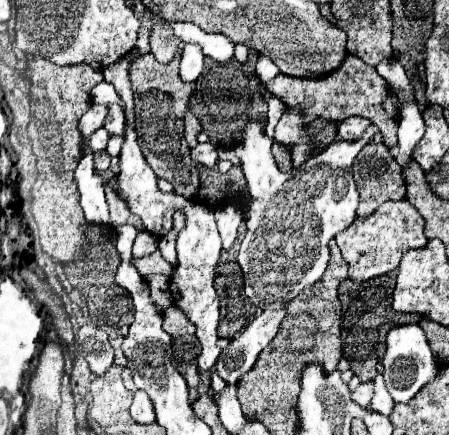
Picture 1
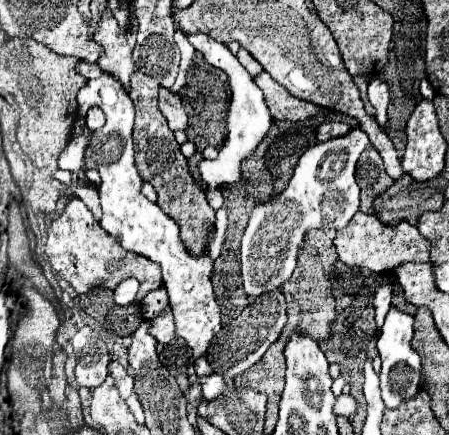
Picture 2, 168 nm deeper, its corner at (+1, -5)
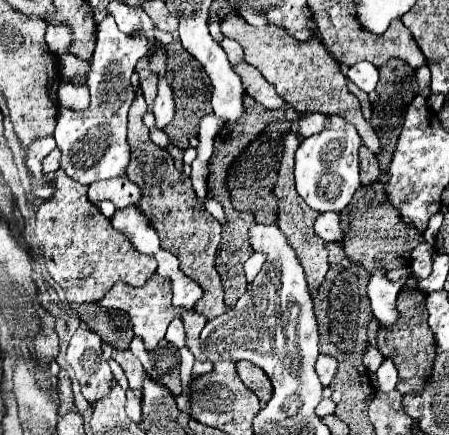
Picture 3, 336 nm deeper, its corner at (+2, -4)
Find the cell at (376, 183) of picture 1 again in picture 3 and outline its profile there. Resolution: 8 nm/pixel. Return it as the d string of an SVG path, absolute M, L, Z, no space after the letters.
M360 146L360 176L362 176L362 184L372 184L378 180L380 176L380 168L376 162L376 156L366 148Z

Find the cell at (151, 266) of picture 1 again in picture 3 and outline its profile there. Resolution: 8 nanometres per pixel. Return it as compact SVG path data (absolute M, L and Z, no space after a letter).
M58 168L52 186L52 196L36 212L34 232L40 242L46 268L66 292L66 300L70 304L96 302L118 280L124 280L130 286L142 286L148 276L154 274L154 268L158 266L154 264L154 258L142 256L128 240L122 240L122 236L110 228L110 220L88 200L88 186L68 178L62 168Z

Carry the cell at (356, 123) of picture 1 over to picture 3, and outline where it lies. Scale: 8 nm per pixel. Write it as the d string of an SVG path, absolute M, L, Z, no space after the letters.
M306 114L306 116L302 116L300 120L298 120L298 126L296 126L296 132L300 134L300 136L312 136L312 134L318 134L320 130L322 130L322 126L324 126L324 122L326 122L326 116L324 114Z

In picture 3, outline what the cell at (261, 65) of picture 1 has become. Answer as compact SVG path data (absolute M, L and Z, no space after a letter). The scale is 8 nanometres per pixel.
M222 38L220 46L222 46L222 50L226 50L226 56L228 56L230 64L238 64L238 62L244 60L242 48L240 48L238 42L234 42L234 40L230 40L230 38Z

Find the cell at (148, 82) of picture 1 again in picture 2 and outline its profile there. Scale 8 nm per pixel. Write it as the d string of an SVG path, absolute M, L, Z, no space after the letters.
M135 71L131 77L129 97L135 105L135 129L133 129L133 143L135 143L135 165L143 181L149 181L157 189L157 205L171 215L181 227L181 239L191 253L203 251L203 233L207 225L215 223L215 211L209 207L205 193L195 183L193 175L189 173L187 159L179 151L179 143L175 141L173 131L167 125L165 115L159 111L159 81L147 77L141 71Z

